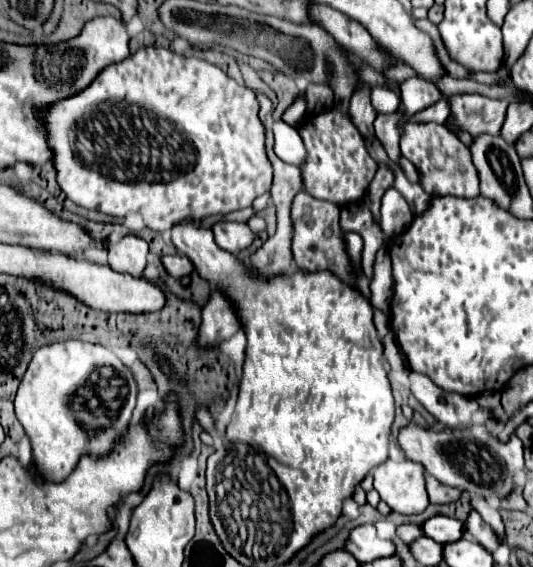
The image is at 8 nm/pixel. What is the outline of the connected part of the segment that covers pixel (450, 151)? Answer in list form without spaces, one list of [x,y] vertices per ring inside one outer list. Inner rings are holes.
[[[405,124],[405,132],[401,136],[401,154],[409,158],[417,172],[419,184],[429,196],[461,196],[475,198],[479,194],[479,176],[471,162],[469,148],[443,124]]]

